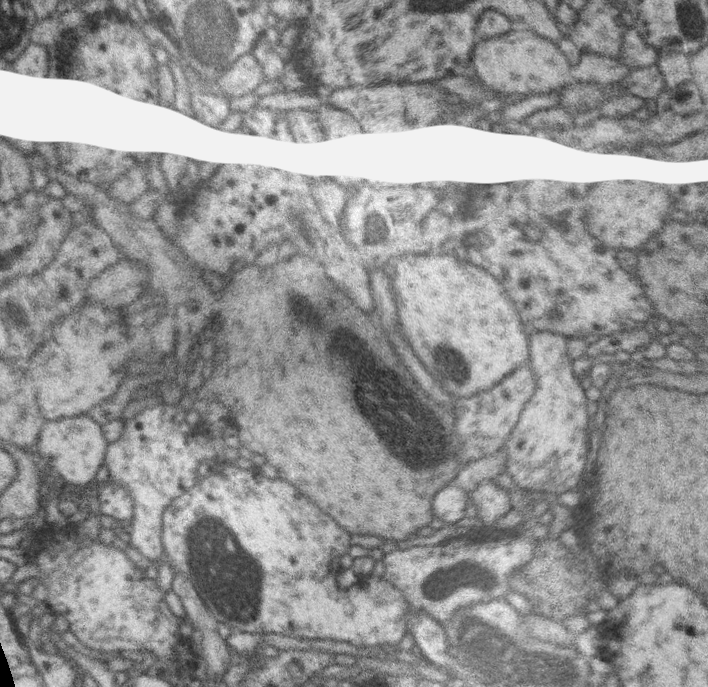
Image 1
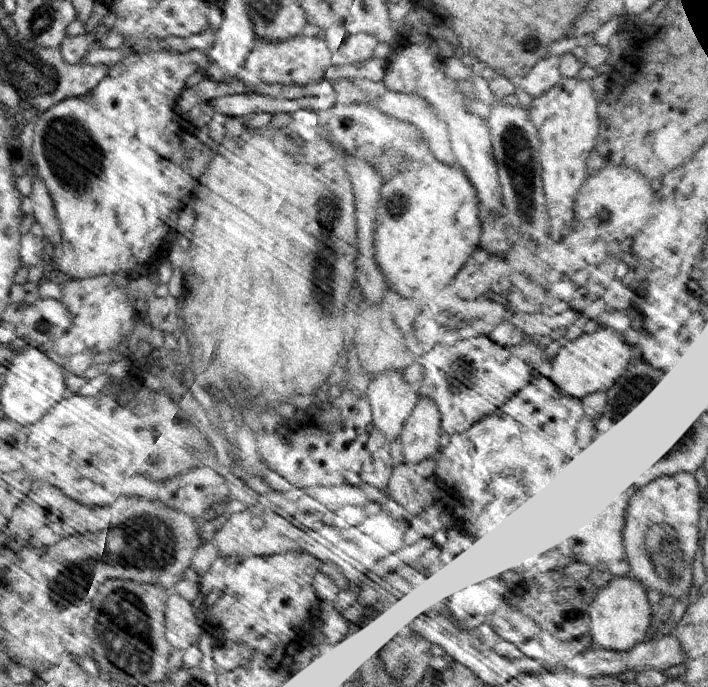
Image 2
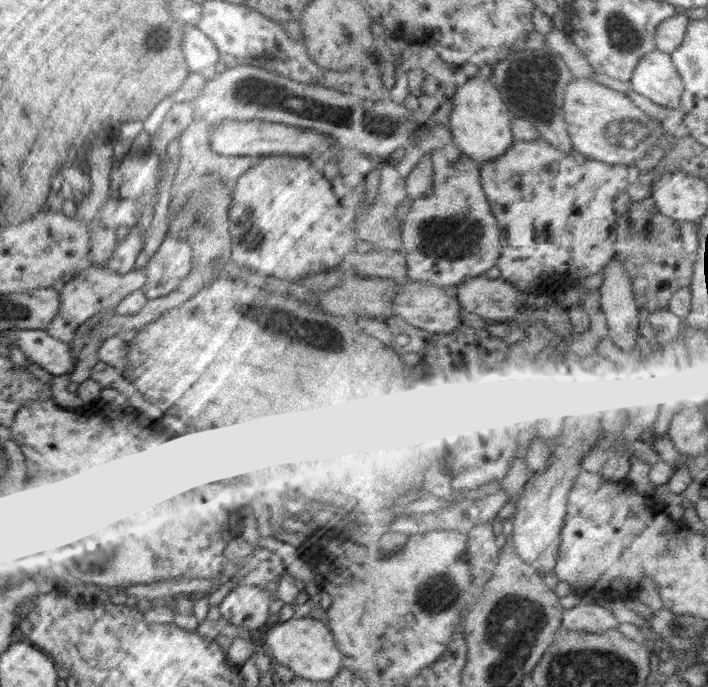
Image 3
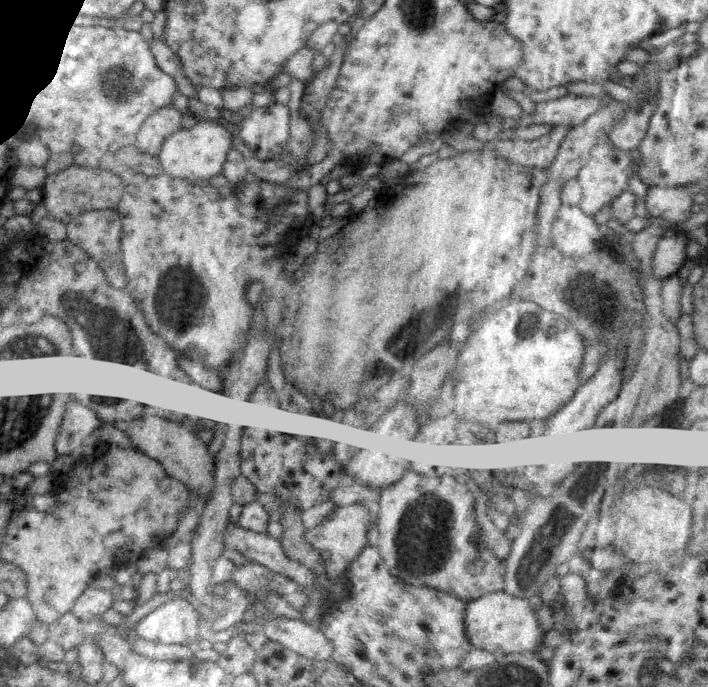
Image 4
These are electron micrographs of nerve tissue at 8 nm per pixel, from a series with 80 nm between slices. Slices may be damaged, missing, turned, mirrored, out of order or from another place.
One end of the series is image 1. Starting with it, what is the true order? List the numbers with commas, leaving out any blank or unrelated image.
1, 2, 3, 4

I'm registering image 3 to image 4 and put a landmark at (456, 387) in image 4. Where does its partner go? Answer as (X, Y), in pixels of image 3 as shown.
(333, 269)

